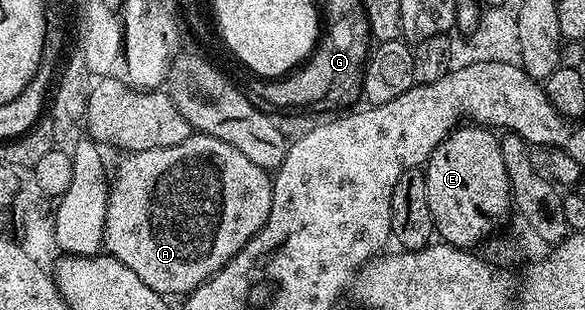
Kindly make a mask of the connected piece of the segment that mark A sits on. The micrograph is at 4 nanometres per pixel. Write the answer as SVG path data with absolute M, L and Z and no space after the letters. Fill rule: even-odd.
M194 132L173 147L129 153L124 159L110 182L103 249L159 294L191 294L217 274L270 216L269 171L208 134Z

